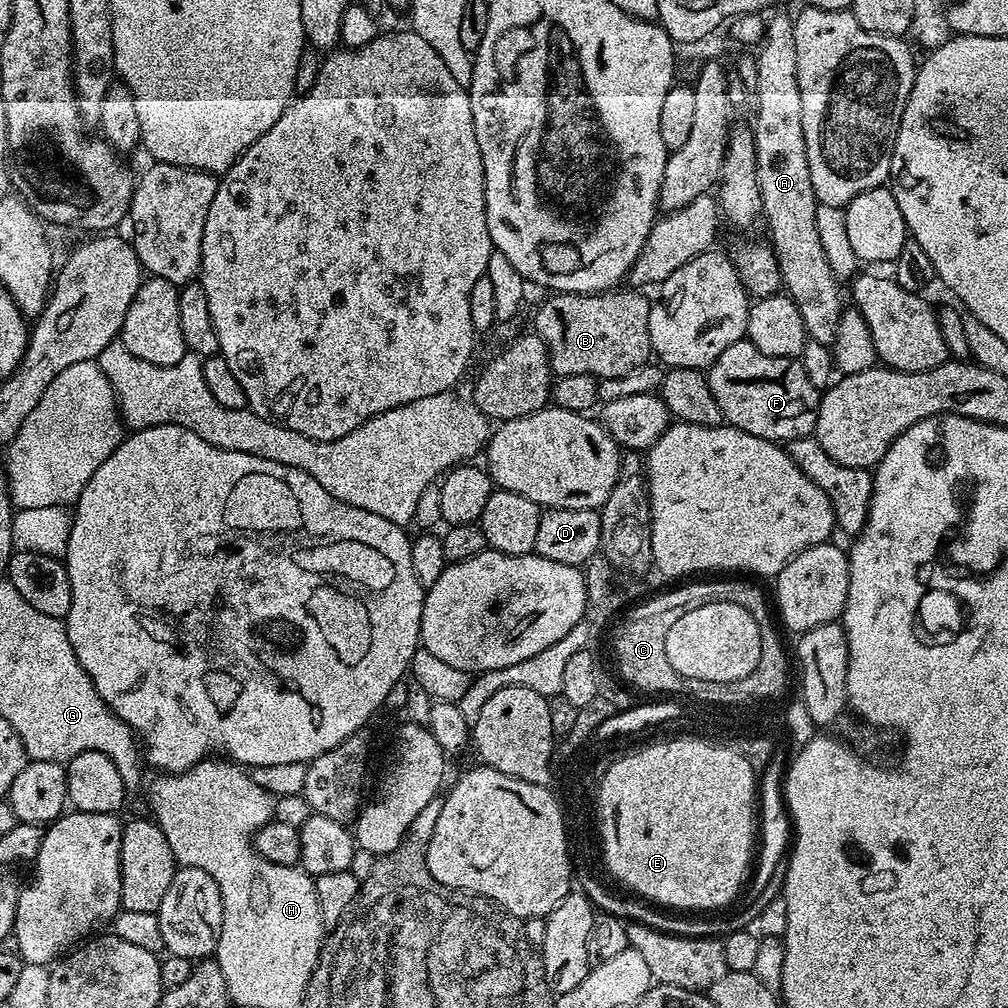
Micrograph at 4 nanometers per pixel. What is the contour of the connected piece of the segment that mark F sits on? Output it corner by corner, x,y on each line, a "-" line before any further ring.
745,338
734,342
734,346
726,346
726,350
722,350
722,354
718,354
718,358
707,369
706,375
710,394
714,394
725,421
731,427
773,442
797,440
815,433
822,392
814,386
814,382
810,382
799,359
770,358
770,354
762,354
758,346

